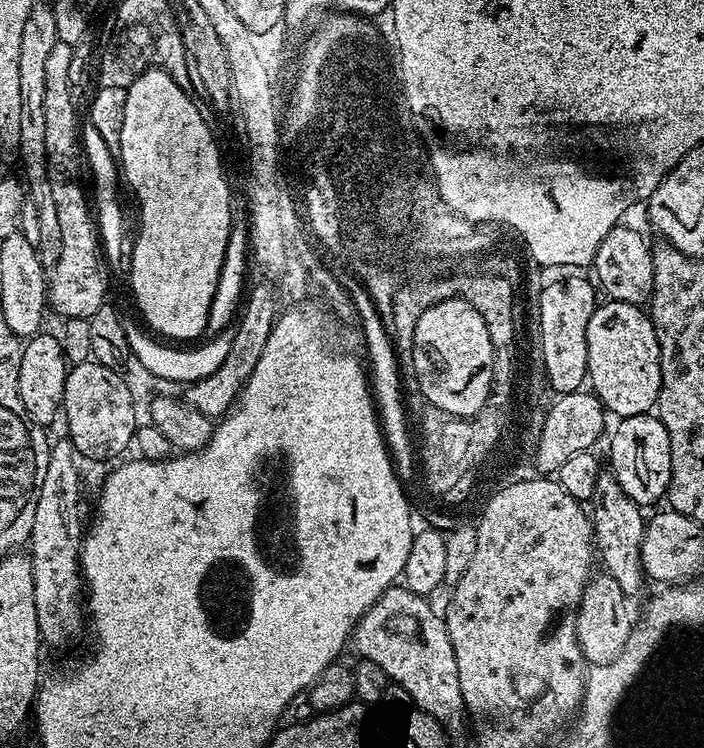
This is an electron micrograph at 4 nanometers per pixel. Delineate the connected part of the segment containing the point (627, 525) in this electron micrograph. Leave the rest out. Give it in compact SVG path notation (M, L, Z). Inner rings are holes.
M601 471L598 486L594 486L594 494L590 501L594 548L598 553L599 563L600 560L604 563L603 571L618 581L618 585L628 598L638 595L640 587L646 584L644 567L640 557L646 516L645 513L640 512L643 512L641 505L634 503L626 494L626 490L622 490L622 486L618 486L611 471Z

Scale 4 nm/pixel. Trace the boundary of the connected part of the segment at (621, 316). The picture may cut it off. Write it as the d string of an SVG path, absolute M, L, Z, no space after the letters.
M617 300L601 303L586 326L586 346L591 391L611 415L642 416L657 407L662 382L660 347L649 313L641 305Z

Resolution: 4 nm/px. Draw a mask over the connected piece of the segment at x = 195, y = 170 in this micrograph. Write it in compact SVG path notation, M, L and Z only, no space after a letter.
M155 66L148 68L138 79L127 88L126 94L126 118L122 118L122 154L118 157L122 165L122 176L128 179L130 187L136 191L136 200L140 203L140 233L136 236L136 245L130 248L130 264L132 260L132 292L136 295L136 304L144 315L143 323L153 333L161 332L172 342L192 342L195 336L205 335L208 327L208 311L212 305L212 299L218 286L218 278L222 270L224 255L228 249L228 239L234 227L232 221L232 196L228 193L228 180L224 177L224 168L220 165L220 152L216 149L216 140L208 129L202 113L196 109L194 101L188 97L189 93L170 78L162 68Z

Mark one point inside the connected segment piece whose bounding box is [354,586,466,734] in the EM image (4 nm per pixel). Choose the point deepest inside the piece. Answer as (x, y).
(400, 632)

